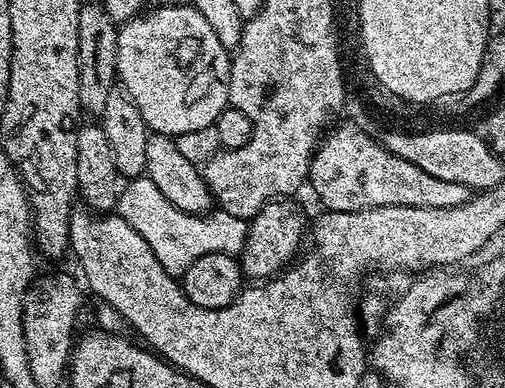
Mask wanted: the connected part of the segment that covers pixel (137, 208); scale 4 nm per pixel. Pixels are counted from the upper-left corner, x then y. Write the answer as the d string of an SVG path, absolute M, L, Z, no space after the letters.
M146 175L134 176L124 186L115 211L132 225L141 237L145 237L162 268L175 278L180 278L185 269L193 261L197 261L198 257L209 253L219 252L238 256L247 240L248 220L218 209L208 212L206 216L187 214L166 200L161 189L158 189Z

